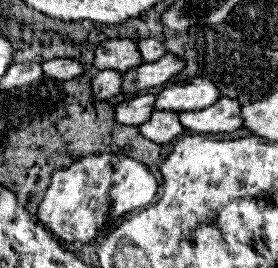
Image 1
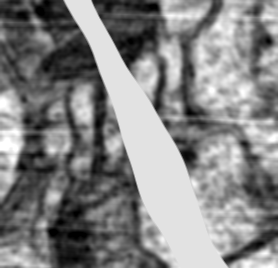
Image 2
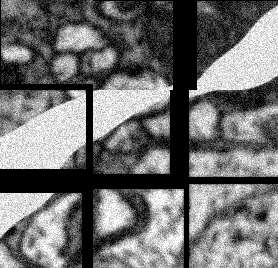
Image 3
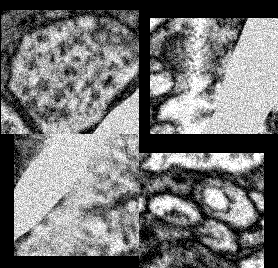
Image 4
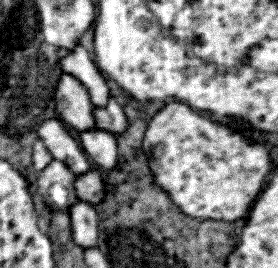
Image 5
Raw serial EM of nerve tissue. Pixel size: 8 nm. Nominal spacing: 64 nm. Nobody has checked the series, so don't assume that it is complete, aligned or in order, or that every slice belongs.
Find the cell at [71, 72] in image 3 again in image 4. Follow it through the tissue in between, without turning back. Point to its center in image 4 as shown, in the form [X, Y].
[220, 238]

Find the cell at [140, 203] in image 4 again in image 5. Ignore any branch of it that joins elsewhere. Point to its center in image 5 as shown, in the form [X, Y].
[97, 263]

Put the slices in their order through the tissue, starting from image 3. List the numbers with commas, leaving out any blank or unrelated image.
3, 1, 2, 5, 4

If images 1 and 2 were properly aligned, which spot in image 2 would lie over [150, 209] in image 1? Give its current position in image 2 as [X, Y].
[249, 153]

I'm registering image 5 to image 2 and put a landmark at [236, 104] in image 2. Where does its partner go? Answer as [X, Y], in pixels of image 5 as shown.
[166, 79]

